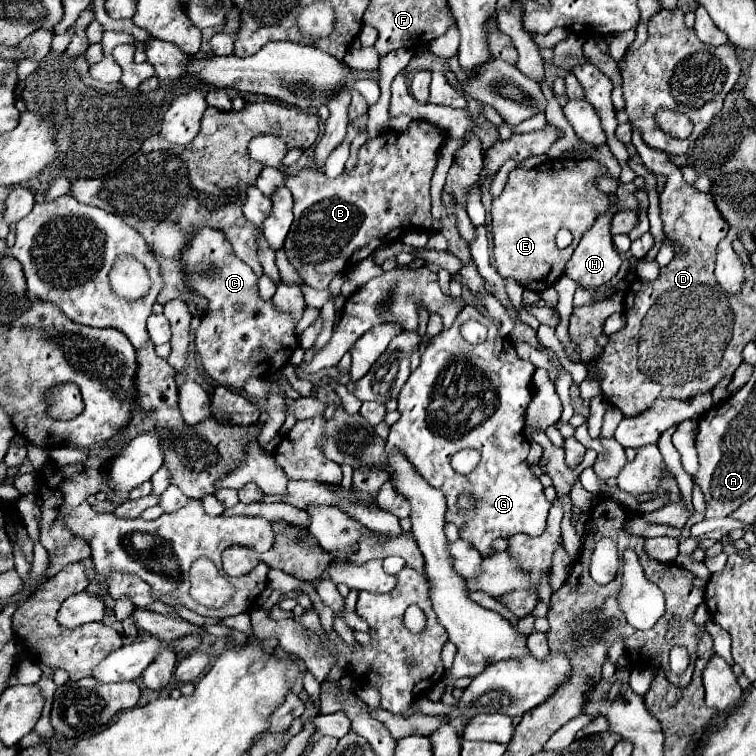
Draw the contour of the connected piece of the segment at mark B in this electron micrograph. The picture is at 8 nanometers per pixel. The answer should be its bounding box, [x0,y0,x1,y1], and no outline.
[285,120,445,290]

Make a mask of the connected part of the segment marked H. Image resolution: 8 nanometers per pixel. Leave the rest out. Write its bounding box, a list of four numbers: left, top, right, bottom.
[565,210,621,288]

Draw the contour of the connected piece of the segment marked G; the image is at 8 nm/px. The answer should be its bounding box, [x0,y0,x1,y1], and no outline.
[387,305,551,556]

